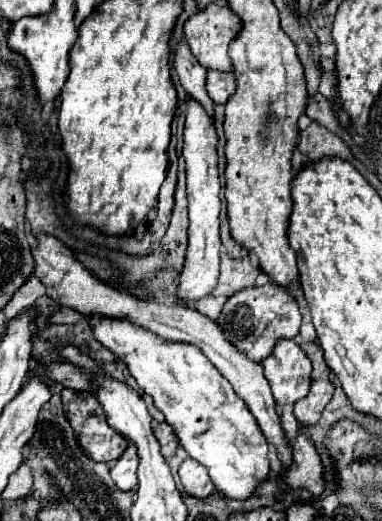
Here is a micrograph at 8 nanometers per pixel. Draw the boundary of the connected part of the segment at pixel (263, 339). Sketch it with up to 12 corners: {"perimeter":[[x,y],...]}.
{"perimeter":[[269,282],[231,296],[217,322],[253,362],[299,334],[301,312]]}

